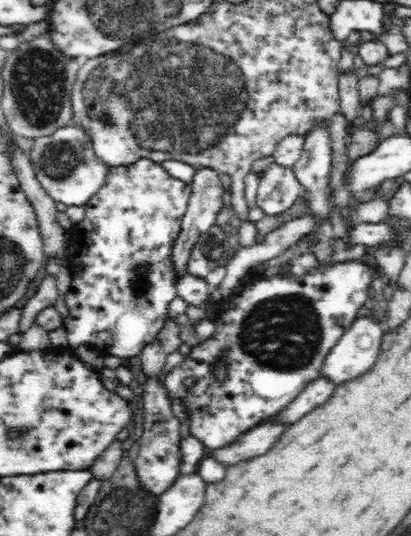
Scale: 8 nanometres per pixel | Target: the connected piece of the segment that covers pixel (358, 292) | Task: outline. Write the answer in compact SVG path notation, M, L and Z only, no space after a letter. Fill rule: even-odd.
M356 259L327 264L321 271L305 276L266 276L258 281L242 282L227 298L214 304L219 315L219 318L213 320L216 328L214 336L191 347L190 354L184 356L183 362L166 374L164 381L171 397L185 402L191 419L189 434L213 451L229 448L239 436L259 425L265 418L275 416L287 408L306 384L320 376L325 357L353 324L357 311L368 299L371 281L377 269L373 262ZM221 359L227 361L227 378L223 382L212 374L212 366ZM189 377L195 380L191 393L183 385L183 380Z

